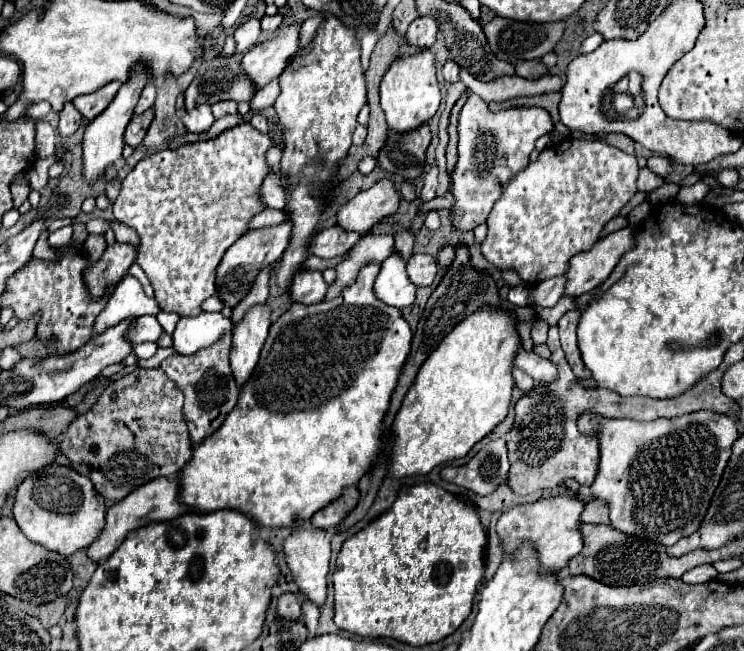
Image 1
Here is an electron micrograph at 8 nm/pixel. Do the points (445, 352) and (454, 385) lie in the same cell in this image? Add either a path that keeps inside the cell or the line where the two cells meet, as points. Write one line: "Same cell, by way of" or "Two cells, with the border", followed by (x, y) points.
Same cell, by way of (448, 369)

